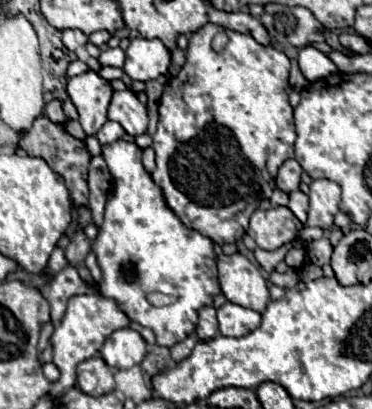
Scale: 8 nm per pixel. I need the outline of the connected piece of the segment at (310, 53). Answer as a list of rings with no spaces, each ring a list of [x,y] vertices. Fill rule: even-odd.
[[[306,45],[300,49],[300,55],[298,55],[298,65],[302,75],[314,83],[318,79],[324,79],[328,75],[334,75],[338,73],[338,67],[334,65],[334,61],[322,53],[320,49],[312,47],[312,45]]]

